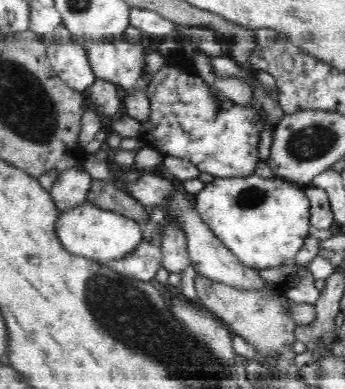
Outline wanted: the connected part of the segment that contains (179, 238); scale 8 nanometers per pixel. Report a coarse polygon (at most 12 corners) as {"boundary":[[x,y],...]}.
{"boundary":[[176,224],[161,233],[161,265],[181,273],[191,265],[186,234]]}

